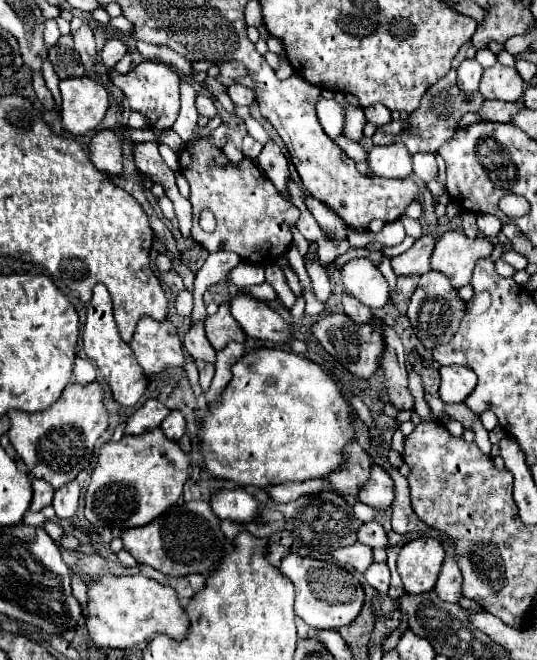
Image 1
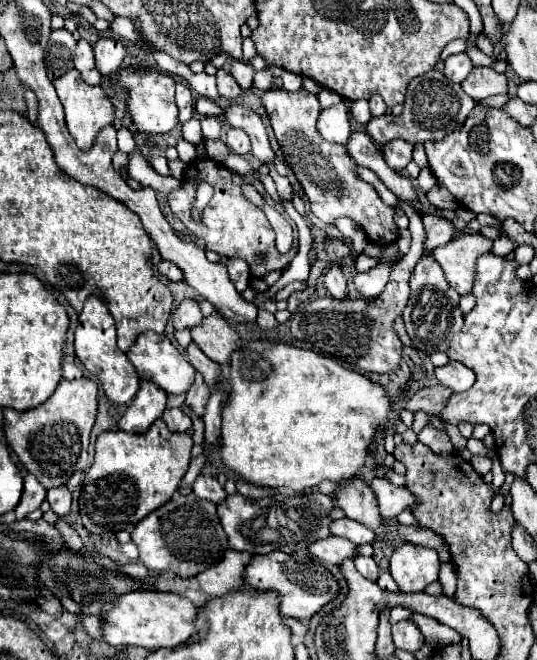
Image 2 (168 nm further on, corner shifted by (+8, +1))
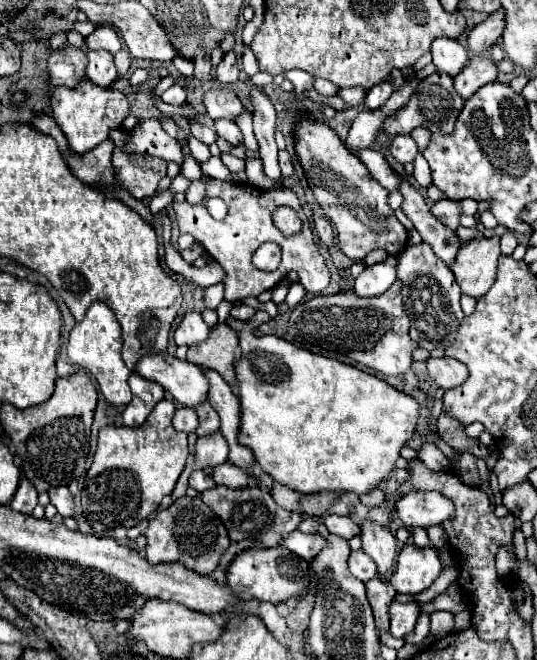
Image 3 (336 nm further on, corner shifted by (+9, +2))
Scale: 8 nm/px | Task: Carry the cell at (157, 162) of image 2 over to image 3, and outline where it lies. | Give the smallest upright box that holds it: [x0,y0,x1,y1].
[52,79,130,155]

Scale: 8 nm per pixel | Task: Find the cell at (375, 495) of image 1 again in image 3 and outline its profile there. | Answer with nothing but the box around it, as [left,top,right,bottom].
[396,491,454,529]

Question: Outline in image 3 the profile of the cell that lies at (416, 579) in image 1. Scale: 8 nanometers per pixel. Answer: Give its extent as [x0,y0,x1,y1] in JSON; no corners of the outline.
[390,543,442,593]

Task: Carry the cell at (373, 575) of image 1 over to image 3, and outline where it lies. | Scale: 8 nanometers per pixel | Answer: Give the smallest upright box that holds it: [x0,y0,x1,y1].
[348,551,378,581]

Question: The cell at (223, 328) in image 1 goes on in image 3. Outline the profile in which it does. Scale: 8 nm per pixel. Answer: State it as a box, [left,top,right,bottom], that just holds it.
[188,323,240,389]

